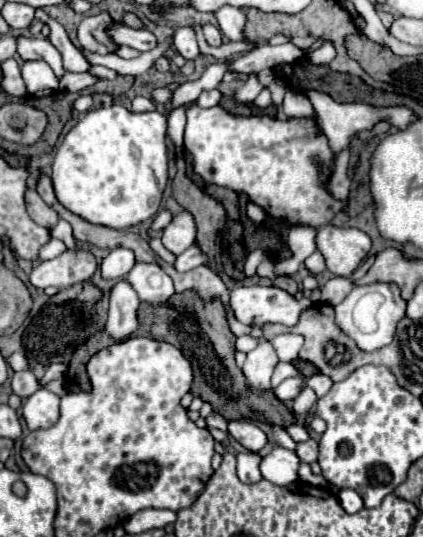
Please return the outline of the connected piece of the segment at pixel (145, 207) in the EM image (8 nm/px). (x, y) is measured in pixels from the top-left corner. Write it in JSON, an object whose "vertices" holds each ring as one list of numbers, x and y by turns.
{"vertices":[[122,105,88,111,66,133,52,165,58,201,82,219,110,229,128,229,154,217,168,181,166,117,158,111,132,113]]}

